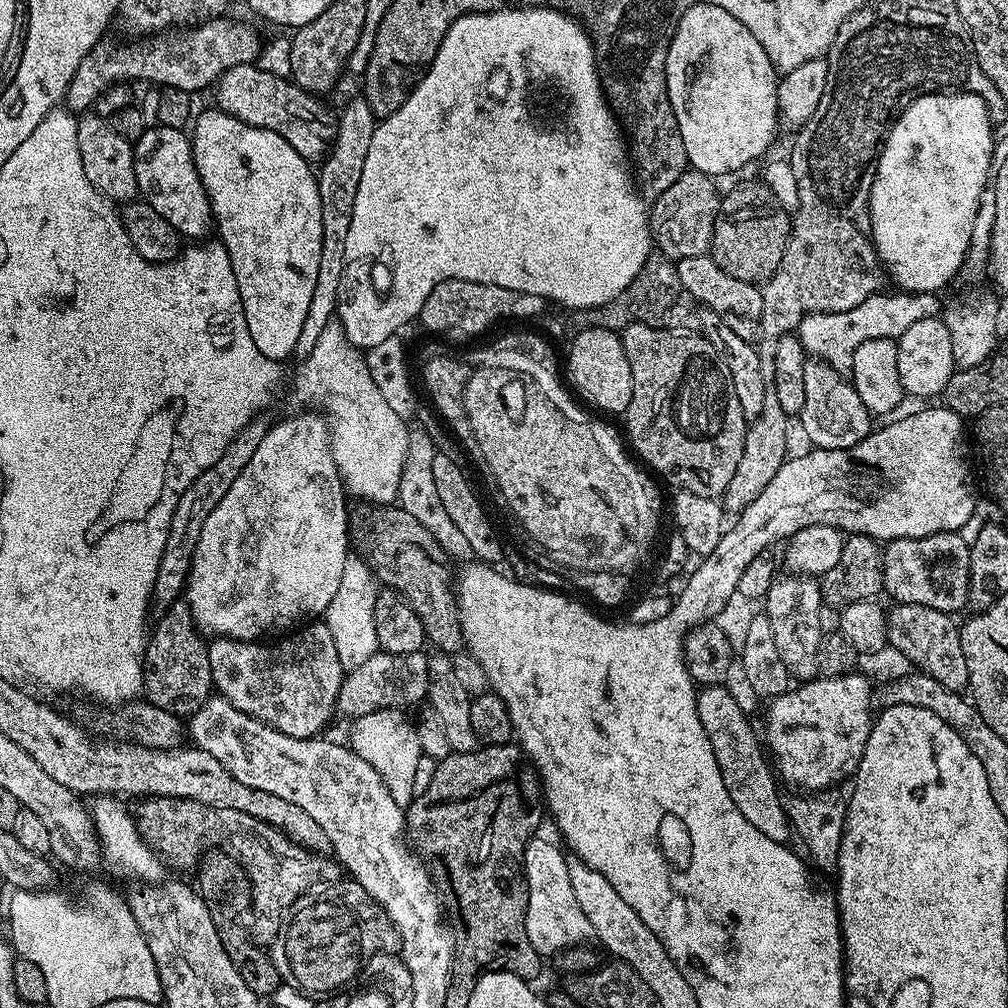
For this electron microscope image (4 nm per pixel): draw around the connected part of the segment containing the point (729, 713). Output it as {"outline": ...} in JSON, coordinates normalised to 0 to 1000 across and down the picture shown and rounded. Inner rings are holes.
{"outline":[[[698,681],[690,688],[692,712],[696,712],[696,720],[704,732],[716,776],[720,776],[720,784],[724,784],[728,800],[736,804],[737,810],[746,818],[752,819],[752,823],[756,823],[760,831],[768,831],[768,835],[773,837],[782,837],[787,832],[788,822],[786,814],[782,813],[779,795],[776,790],[774,794],[774,786],[770,783],[772,774],[768,769],[767,759],[756,741],[752,726],[750,731],[737,700],[720,684],[718,681]]]}

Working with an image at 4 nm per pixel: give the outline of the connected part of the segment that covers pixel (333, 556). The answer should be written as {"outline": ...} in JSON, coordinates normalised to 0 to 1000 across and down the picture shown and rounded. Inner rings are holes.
{"outline":[[[298,407],[295,413],[290,413],[287,417],[278,417],[275,421],[273,418],[267,424],[264,435],[260,435],[256,446],[252,446],[248,458],[240,462],[240,470],[232,474],[232,482],[224,486],[220,498],[212,502],[208,514],[204,514],[204,519],[200,522],[200,531],[196,534],[196,546],[192,546],[190,563],[187,567],[185,580],[185,594],[198,626],[210,633],[227,631],[229,635],[253,635],[261,632],[263,630],[261,627],[286,623],[292,619],[298,621],[311,613],[320,612],[321,606],[325,604],[335,585],[339,565],[343,565],[343,558],[347,551],[347,507],[345,508],[345,500],[341,497],[341,492],[343,493],[343,485],[340,476],[337,475],[335,462],[331,458],[329,433],[325,429],[325,418],[320,412],[313,407]]]}

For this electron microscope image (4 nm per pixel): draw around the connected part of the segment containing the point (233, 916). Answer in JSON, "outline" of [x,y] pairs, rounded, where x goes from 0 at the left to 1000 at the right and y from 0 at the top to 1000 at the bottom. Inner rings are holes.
{"outline":[[[216,843],[202,846],[196,864],[198,864],[198,877],[196,876],[198,890],[202,892],[208,907],[215,914],[214,921],[222,933],[222,940],[228,946],[236,966],[240,966],[240,974],[244,974],[244,978],[248,978],[248,982],[252,982],[254,988],[269,989],[280,975],[279,966],[270,956],[269,947],[263,941],[261,944],[250,934],[250,929],[246,926],[241,911],[238,910],[247,908],[250,899],[249,877],[242,871],[242,866]]]}

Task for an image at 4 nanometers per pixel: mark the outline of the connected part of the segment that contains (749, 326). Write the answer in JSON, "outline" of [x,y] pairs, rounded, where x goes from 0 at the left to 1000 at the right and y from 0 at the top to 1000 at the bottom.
{"outline":[[[702,252],[677,256],[671,259],[671,267],[676,287],[688,299],[693,300],[708,312],[712,312],[716,319],[720,319],[720,323],[724,323],[724,327],[732,331],[732,335],[746,337],[751,332],[758,303],[758,291],[751,283],[736,280],[732,276],[724,276],[724,272],[720,272],[720,268],[713,266]]]}

